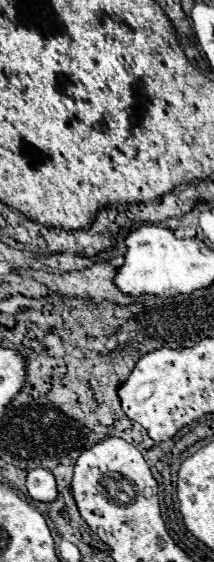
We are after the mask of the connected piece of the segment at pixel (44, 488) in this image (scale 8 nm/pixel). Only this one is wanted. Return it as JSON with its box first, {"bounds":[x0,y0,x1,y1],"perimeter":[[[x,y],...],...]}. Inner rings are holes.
{"bounds":[28,467,58,503],"perimeter":[[[40,467],[28,471],[28,495],[44,503],[54,501],[58,497],[58,491],[56,491],[56,481],[52,471]]]}

